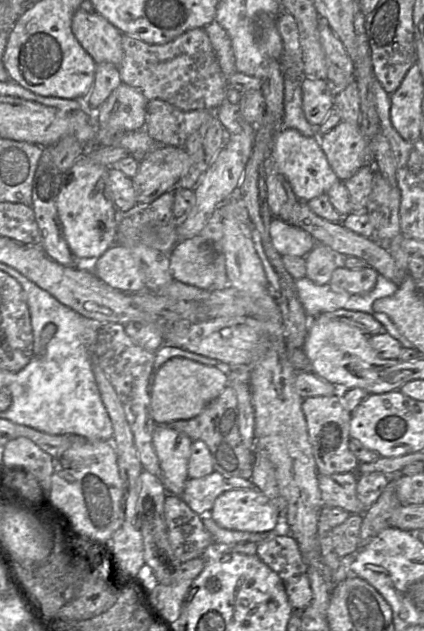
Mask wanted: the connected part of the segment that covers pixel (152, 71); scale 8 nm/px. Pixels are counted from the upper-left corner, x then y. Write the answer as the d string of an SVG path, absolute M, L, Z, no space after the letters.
M192 29L163 45L147 44L130 35L122 34L123 59L118 71L122 83L136 88L149 101L159 99L182 111L214 110L226 100L227 86L215 51L204 29Z

